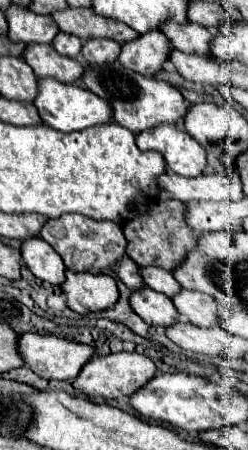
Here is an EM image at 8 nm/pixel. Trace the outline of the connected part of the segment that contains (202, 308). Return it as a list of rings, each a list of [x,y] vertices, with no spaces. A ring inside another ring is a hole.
[[[183,290],[179,296],[173,298],[173,304],[181,312],[181,316],[195,326],[201,328],[219,326],[219,322],[215,322],[215,310],[219,310],[219,304],[215,302],[215,298],[203,292]]]

